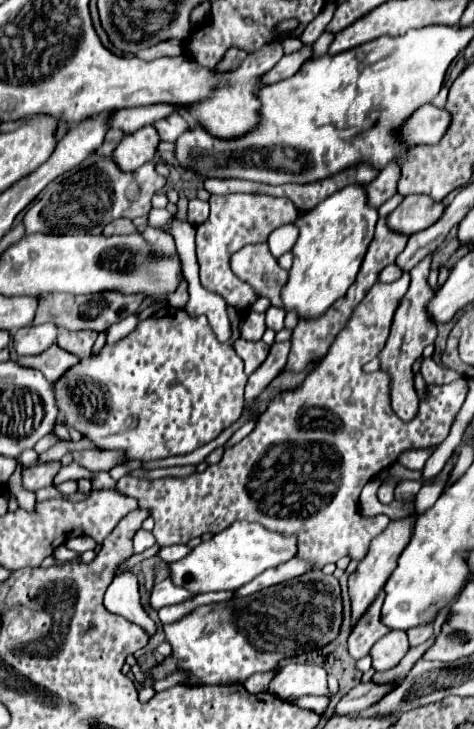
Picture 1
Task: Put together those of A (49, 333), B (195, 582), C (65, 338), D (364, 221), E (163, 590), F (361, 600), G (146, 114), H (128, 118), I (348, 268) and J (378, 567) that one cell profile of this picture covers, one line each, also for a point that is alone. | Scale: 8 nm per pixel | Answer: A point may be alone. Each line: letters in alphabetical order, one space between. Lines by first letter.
A
B
C
D I
E
F J
G H

